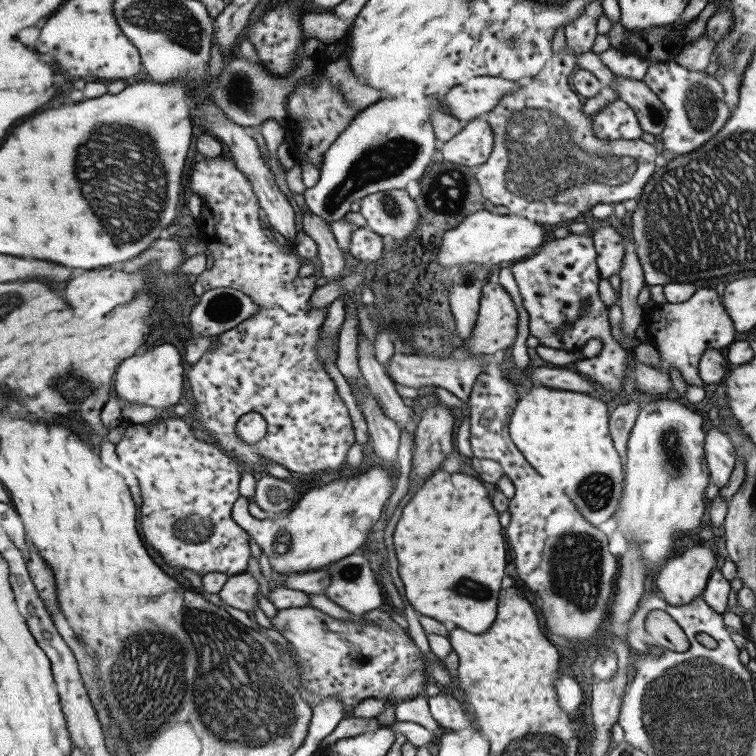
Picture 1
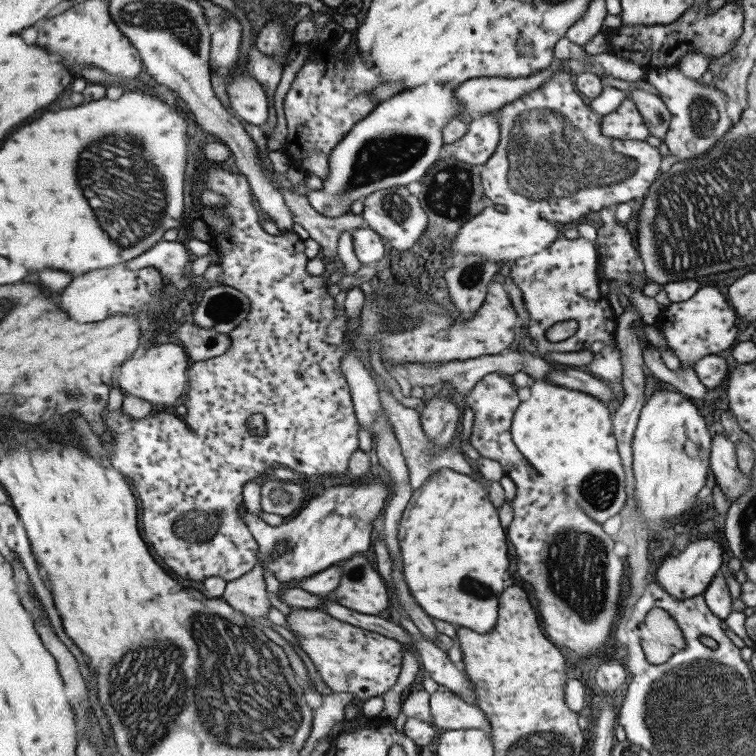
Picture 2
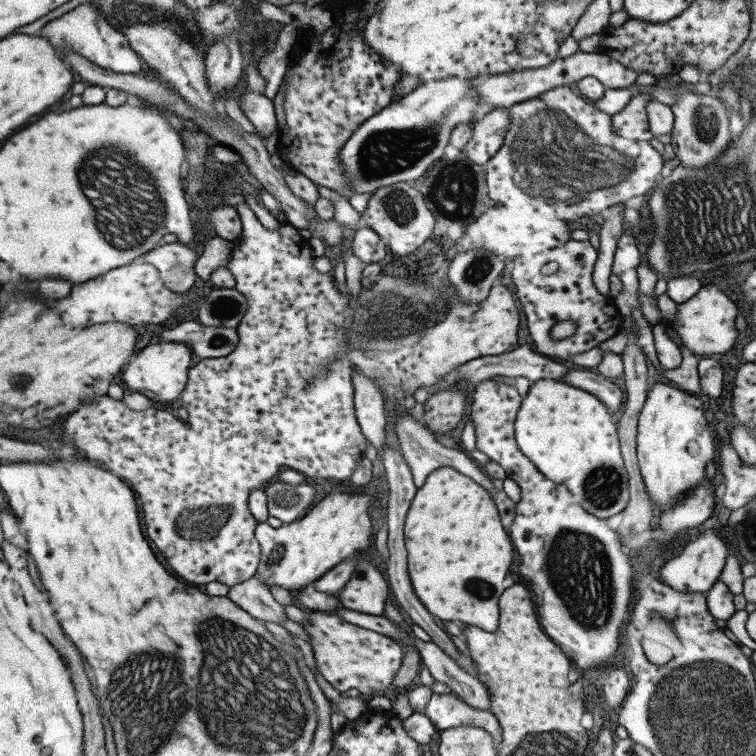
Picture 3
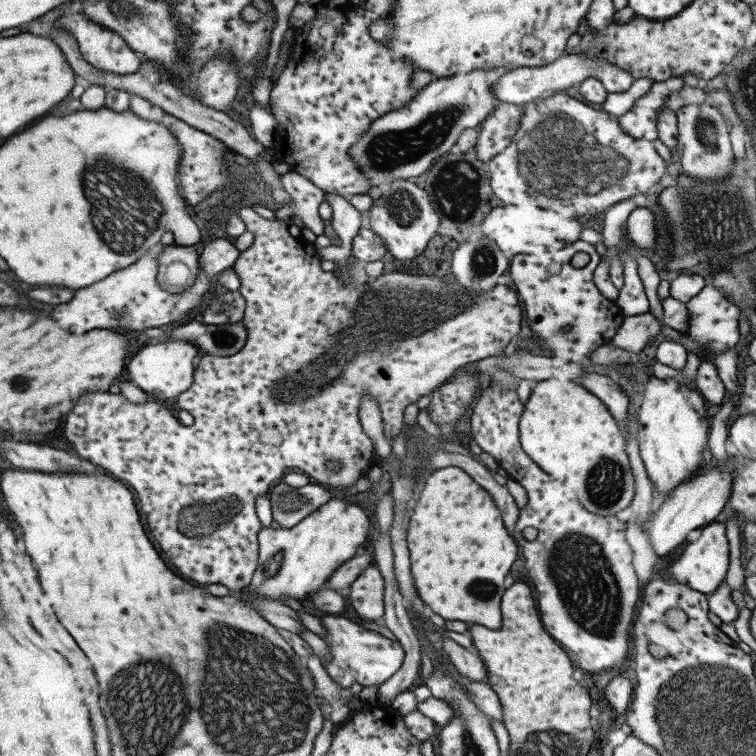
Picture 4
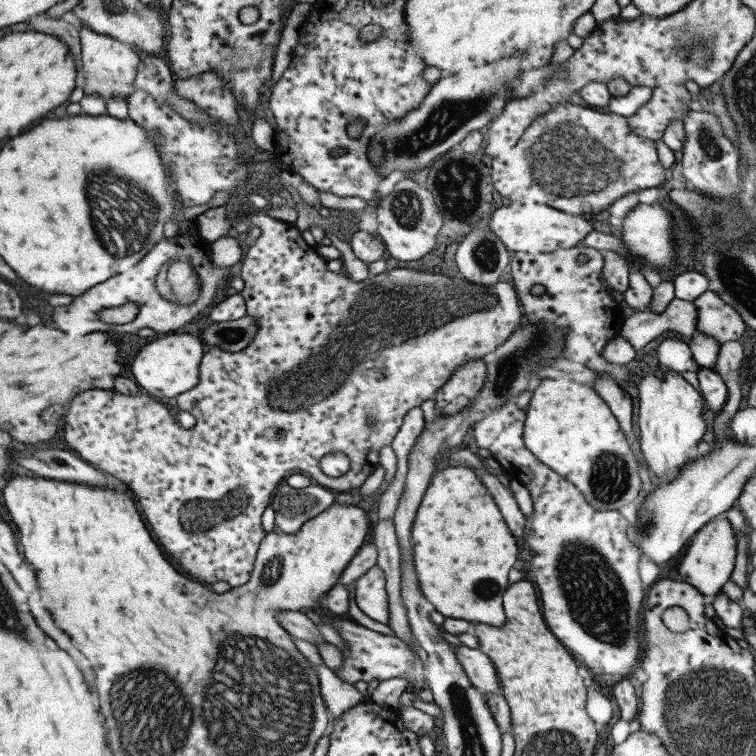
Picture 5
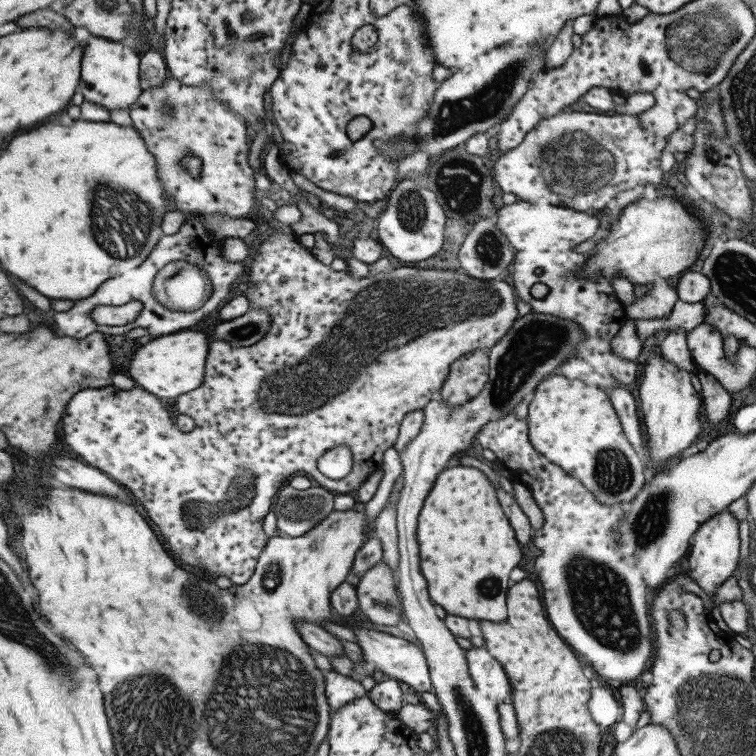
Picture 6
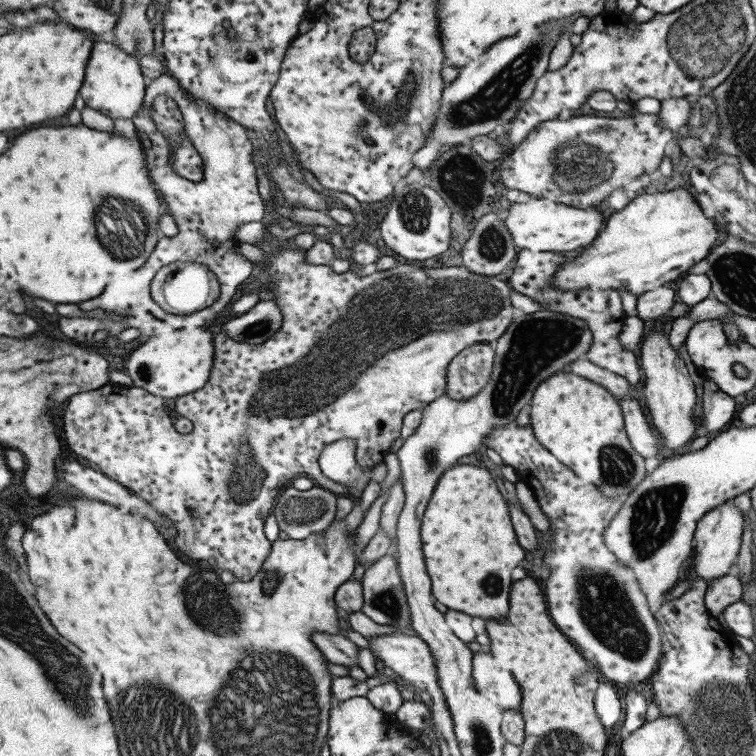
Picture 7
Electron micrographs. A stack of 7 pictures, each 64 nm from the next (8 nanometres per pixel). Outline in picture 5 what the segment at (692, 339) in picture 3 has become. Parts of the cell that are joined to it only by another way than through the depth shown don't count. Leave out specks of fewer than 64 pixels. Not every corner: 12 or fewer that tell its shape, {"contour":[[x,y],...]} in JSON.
{"contour":[[715,292],[692,303],[695,331],[719,345],[740,340],[739,313]]}

